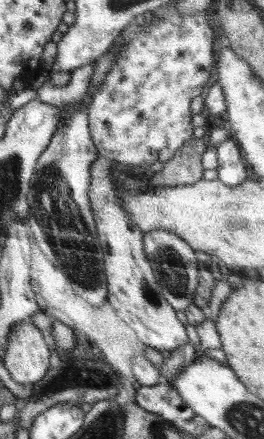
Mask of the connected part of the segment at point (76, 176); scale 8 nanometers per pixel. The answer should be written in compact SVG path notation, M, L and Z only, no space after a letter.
M94 62L84 65L70 73L71 79L64 87L46 85L37 91L37 98L41 102L58 109L67 109L68 117L39 157L31 189L27 194L27 201L30 203L27 221L31 226L32 242L52 261L56 269L60 269L68 277L74 293L90 305L102 305L108 297L106 258L88 198L91 187L89 169L98 156L88 124L90 104L86 99L95 69Z

